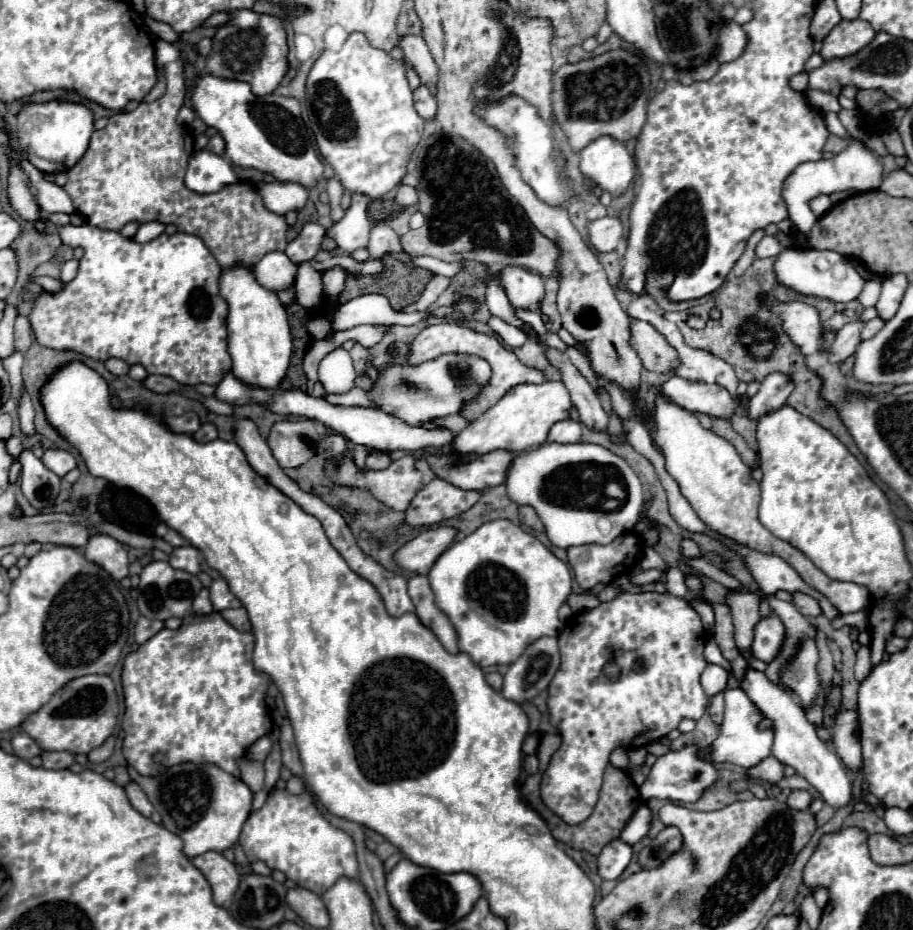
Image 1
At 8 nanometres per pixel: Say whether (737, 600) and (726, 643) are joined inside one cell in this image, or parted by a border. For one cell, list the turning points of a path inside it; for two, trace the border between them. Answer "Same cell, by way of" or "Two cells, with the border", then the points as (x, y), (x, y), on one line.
Two cells, with the border (726, 603), (729, 606), (732, 615), (735, 643), (737, 644), (738, 650), (742, 651)

